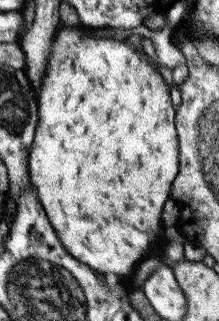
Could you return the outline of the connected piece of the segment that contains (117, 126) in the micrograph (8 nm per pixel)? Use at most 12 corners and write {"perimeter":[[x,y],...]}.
{"perimeter":[[56,31],[27,170],[64,248],[128,278],[178,133],[130,43]]}

